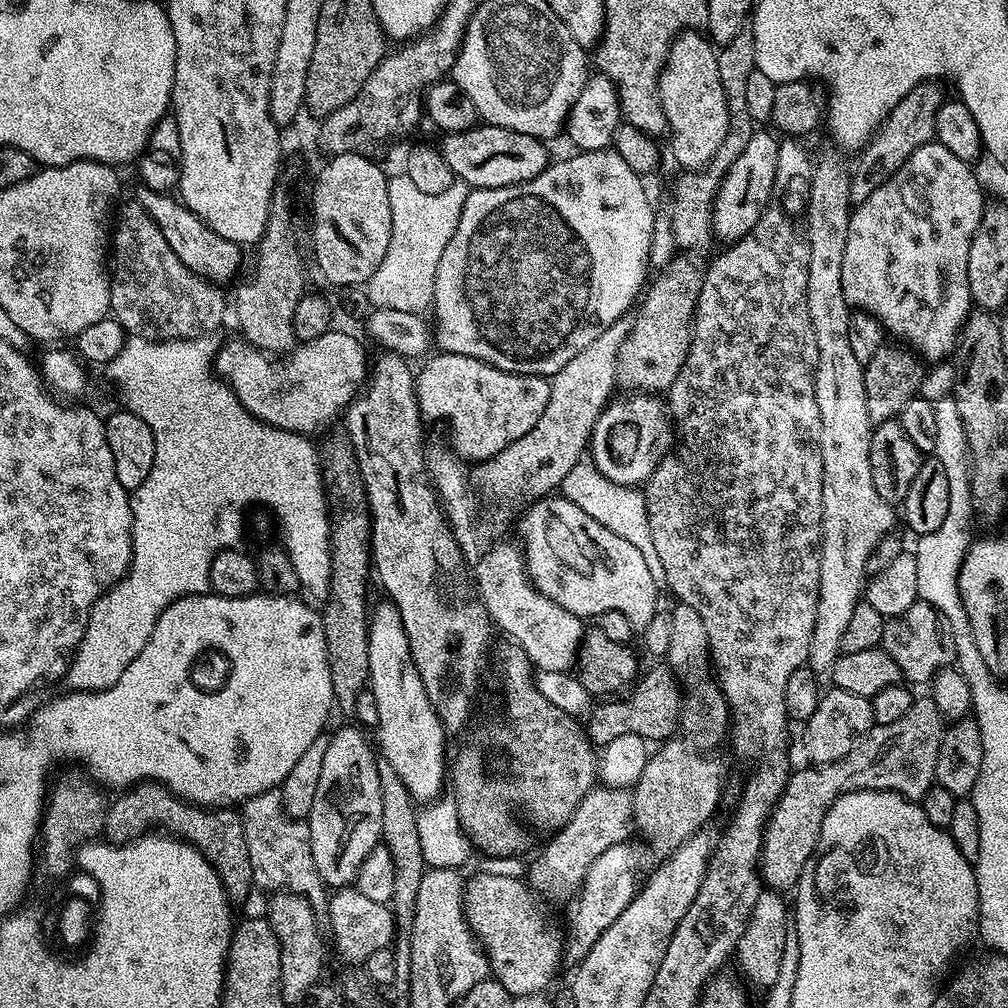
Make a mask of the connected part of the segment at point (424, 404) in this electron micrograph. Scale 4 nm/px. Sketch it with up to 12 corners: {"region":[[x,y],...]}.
{"region":[[429,355],[415,373],[425,421],[465,462],[530,434],[549,377]]}

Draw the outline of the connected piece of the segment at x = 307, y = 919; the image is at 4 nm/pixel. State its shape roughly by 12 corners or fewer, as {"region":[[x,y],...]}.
{"region":[[280,890],[266,919],[278,938],[282,998],[321,983],[324,940],[304,896]]}

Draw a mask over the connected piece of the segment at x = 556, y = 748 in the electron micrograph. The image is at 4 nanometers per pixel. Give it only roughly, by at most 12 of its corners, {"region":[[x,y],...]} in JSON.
{"region":[[508,642],[508,717],[450,764],[477,853],[524,844],[516,812],[559,830],[598,780],[577,717]]}

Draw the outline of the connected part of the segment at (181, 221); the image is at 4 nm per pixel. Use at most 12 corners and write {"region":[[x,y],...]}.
{"region":[[141,191],[178,262],[224,286],[241,245],[214,234],[175,195]]}

